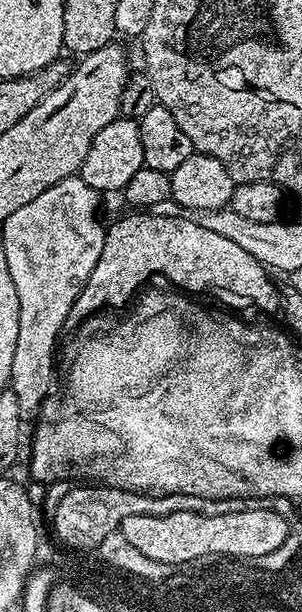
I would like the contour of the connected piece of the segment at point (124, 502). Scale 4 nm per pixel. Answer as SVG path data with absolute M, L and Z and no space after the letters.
M82 484L88 486L74 486L70 492L66 494L61 504L58 504L56 513L52 515L54 522L54 530L57 536L68 546L69 549L83 552L99 549L106 536L123 527L126 518L138 515L169 515L171 512L198 512L204 516L224 516L227 513L245 511L245 501L240 497L230 498L212 498L204 496L191 496L185 494L184 491L171 491L164 495L149 495L130 492L126 489L118 489L113 486L102 486L99 484Z

